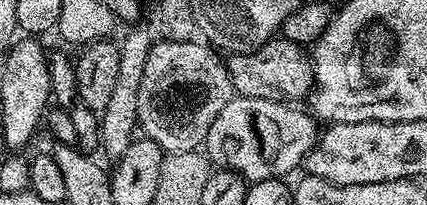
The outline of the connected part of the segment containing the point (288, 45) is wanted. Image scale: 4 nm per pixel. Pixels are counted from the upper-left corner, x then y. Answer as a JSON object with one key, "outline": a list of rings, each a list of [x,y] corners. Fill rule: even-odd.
{"outline":[[[275,38],[269,40],[262,48],[254,52],[236,52],[225,61],[226,69],[235,93],[248,98],[268,98],[269,100],[283,100],[298,102],[298,99],[309,97],[314,86],[314,65],[307,49],[291,40]]]}

